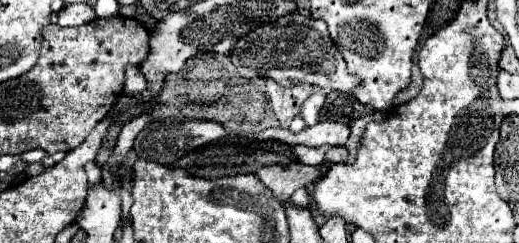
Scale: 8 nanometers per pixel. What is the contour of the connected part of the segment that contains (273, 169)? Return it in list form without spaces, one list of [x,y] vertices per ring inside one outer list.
[[[291,162],[289,166],[273,164],[259,168],[257,176],[275,198],[287,200],[297,188],[311,186],[319,178],[319,166],[305,166],[301,162]]]

